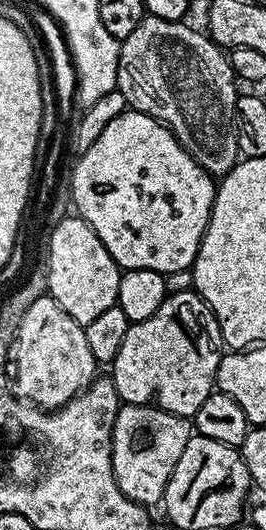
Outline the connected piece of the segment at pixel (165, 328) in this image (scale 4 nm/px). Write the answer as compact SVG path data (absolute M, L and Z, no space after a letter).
M194 289L187 291L172 290L165 301L161 301L161 309L157 309L157 313L153 313L153 317L149 317L140 323L132 323L129 333L125 333L125 341L121 344L121 350L117 352L117 357L109 364L109 377L115 383L115 388L123 403L132 403L133 405L145 405L146 407L160 407L162 411L168 411L174 415L184 417L193 417L197 413L197 409L201 409L205 397L209 397L211 392L216 390L215 374L217 373L217 365L221 356L224 354L225 344L223 342L223 334L219 328L217 317L209 309L207 302L198 295Z

